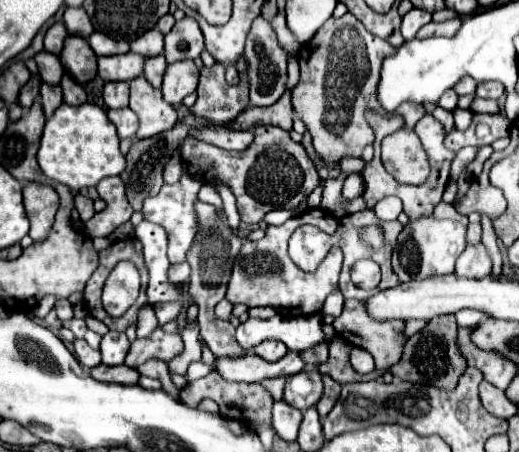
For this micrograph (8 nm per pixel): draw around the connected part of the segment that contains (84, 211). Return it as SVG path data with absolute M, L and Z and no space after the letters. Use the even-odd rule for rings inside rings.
M76 196L76 210L78 210L78 214L80 214L80 220L82 222L86 222L86 220L90 220L92 216L94 216L94 206L92 206L92 200L90 198L86 198L86 196Z

